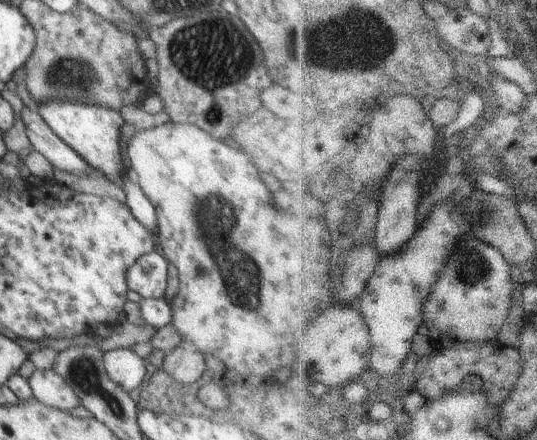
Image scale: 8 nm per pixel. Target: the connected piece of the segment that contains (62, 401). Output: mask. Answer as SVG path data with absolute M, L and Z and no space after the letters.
M35 370L29 378L34 398L48 407L54 409L69 410L80 405L80 401L68 383L52 370Z

